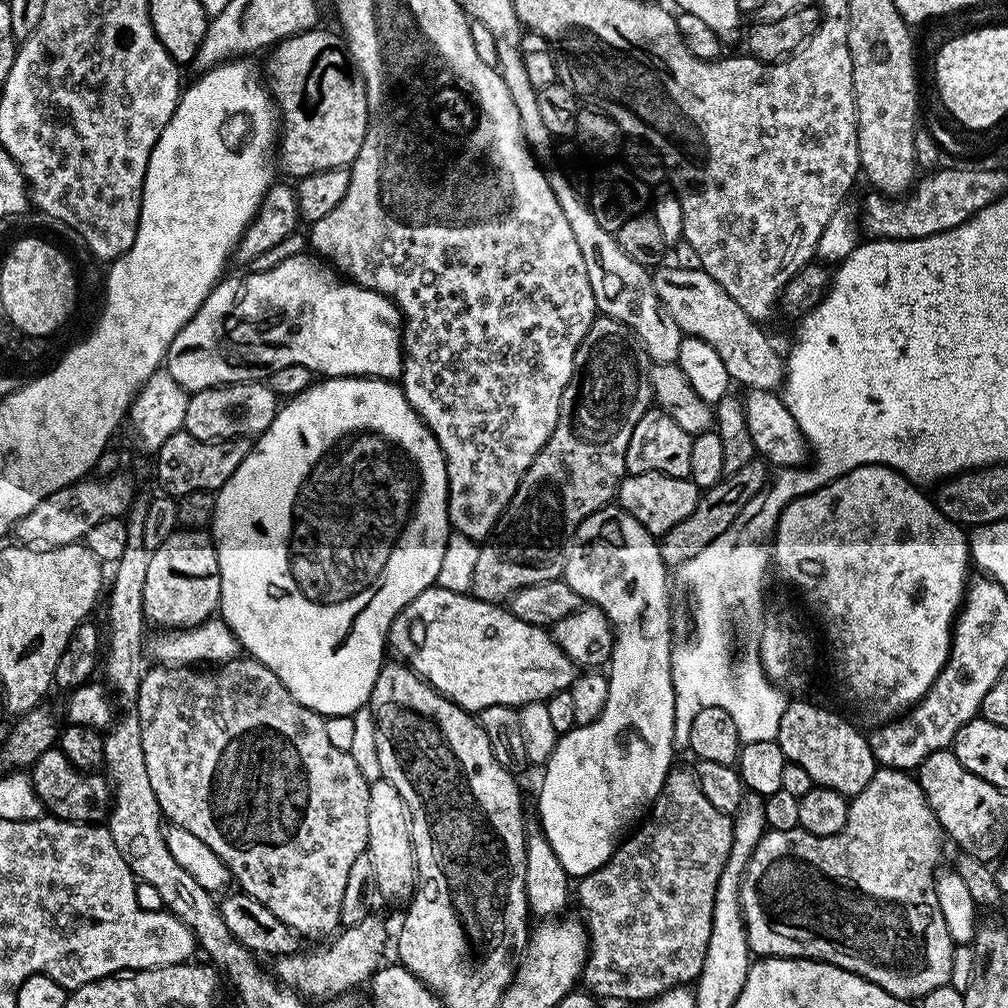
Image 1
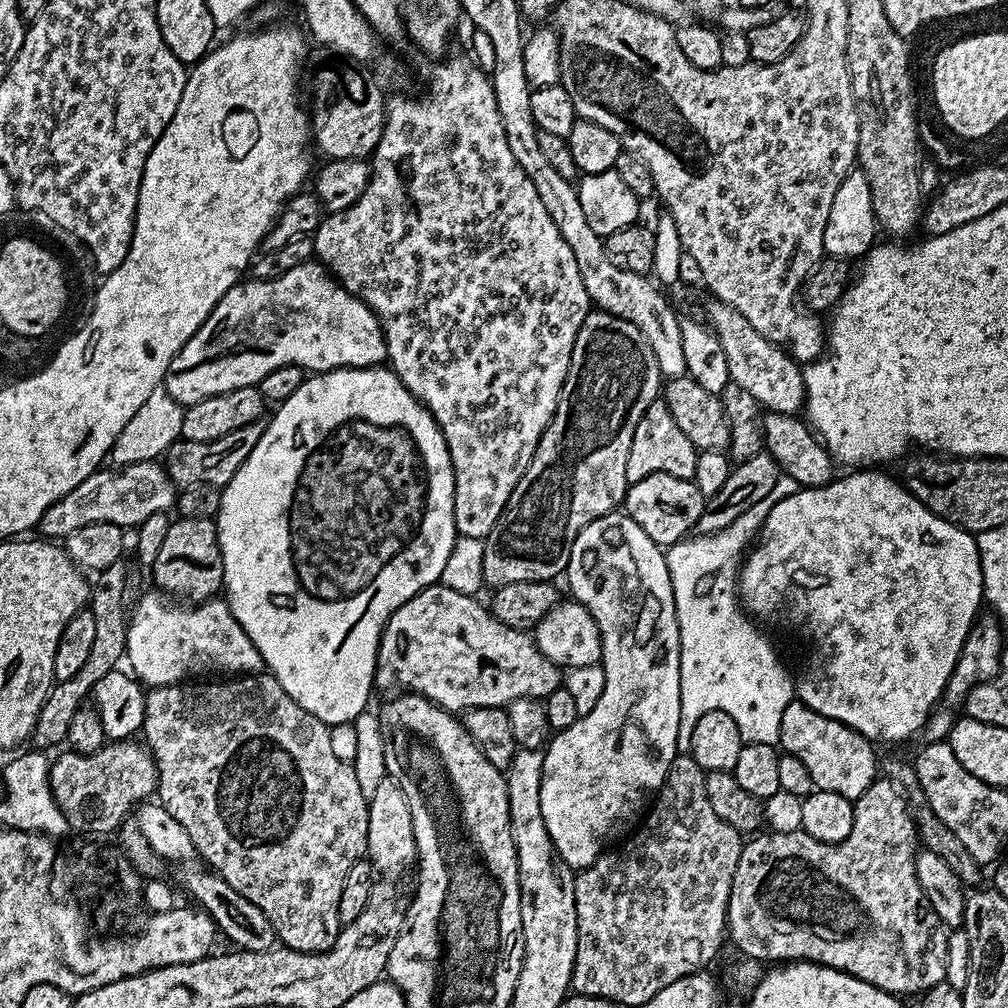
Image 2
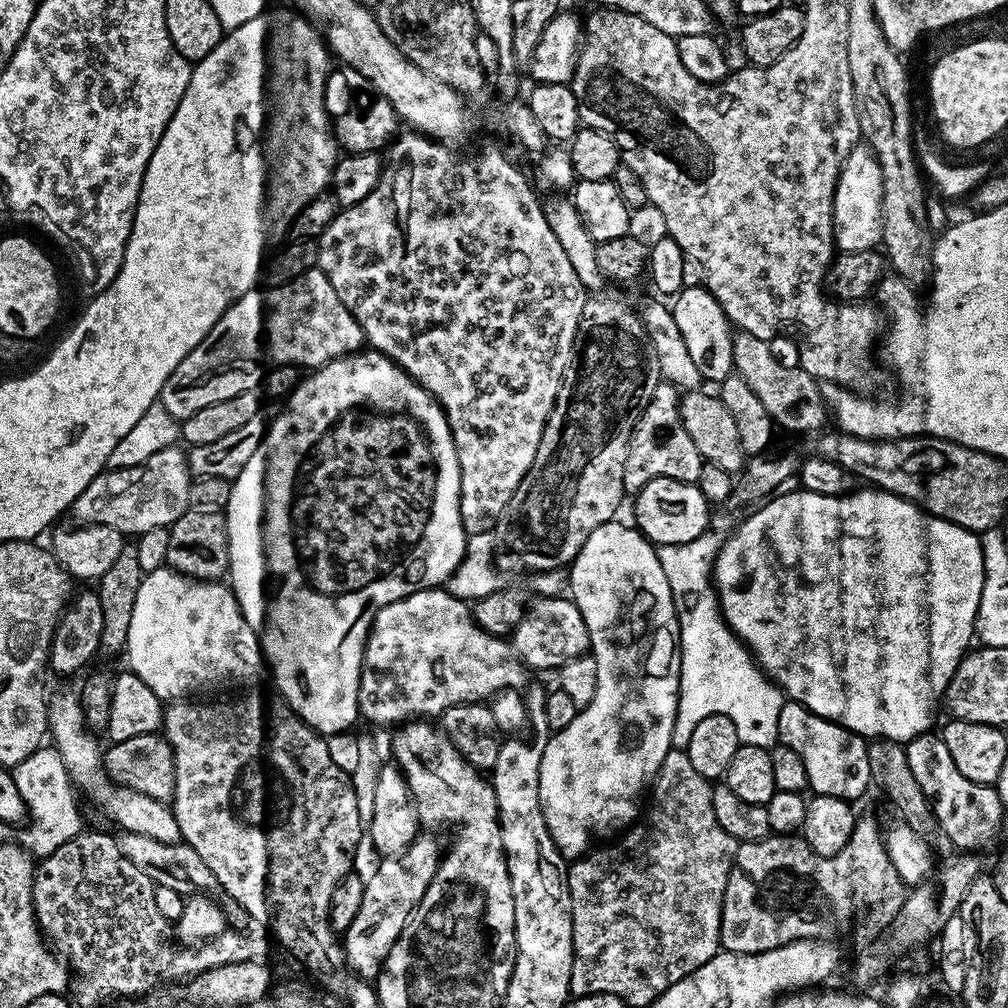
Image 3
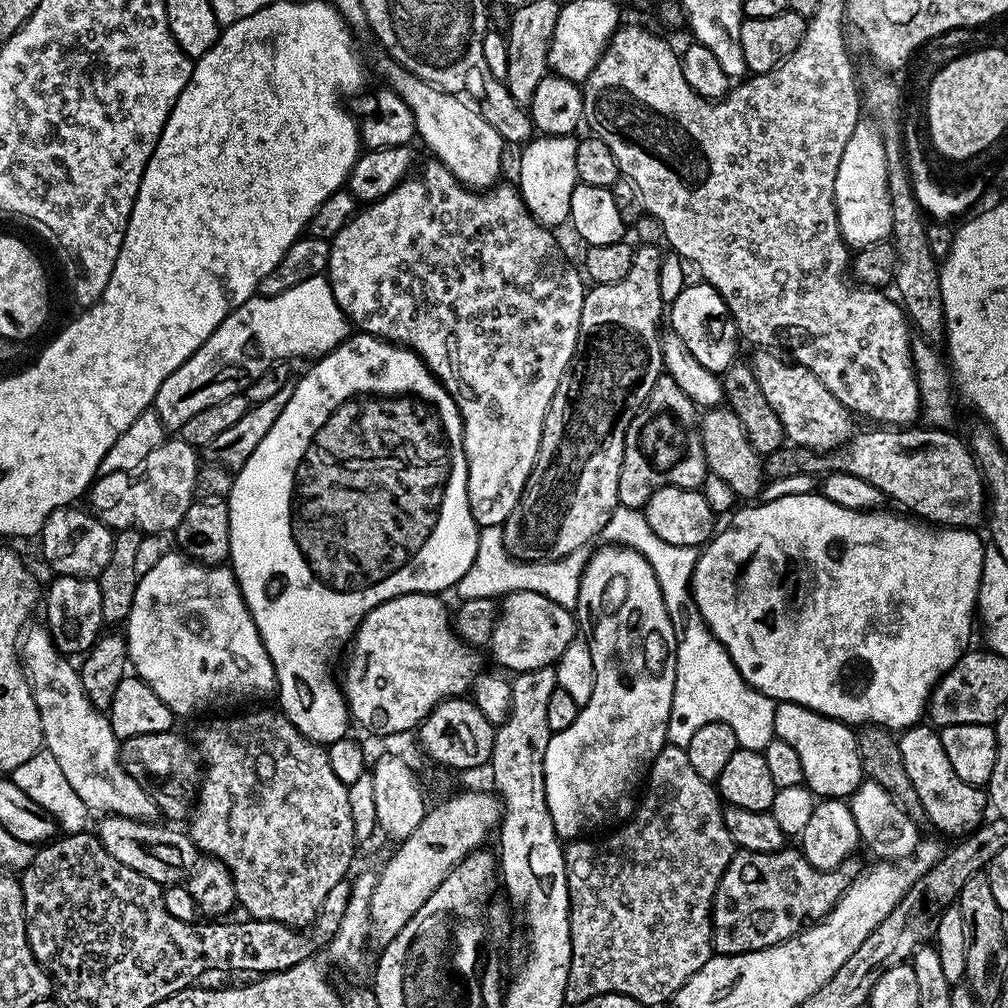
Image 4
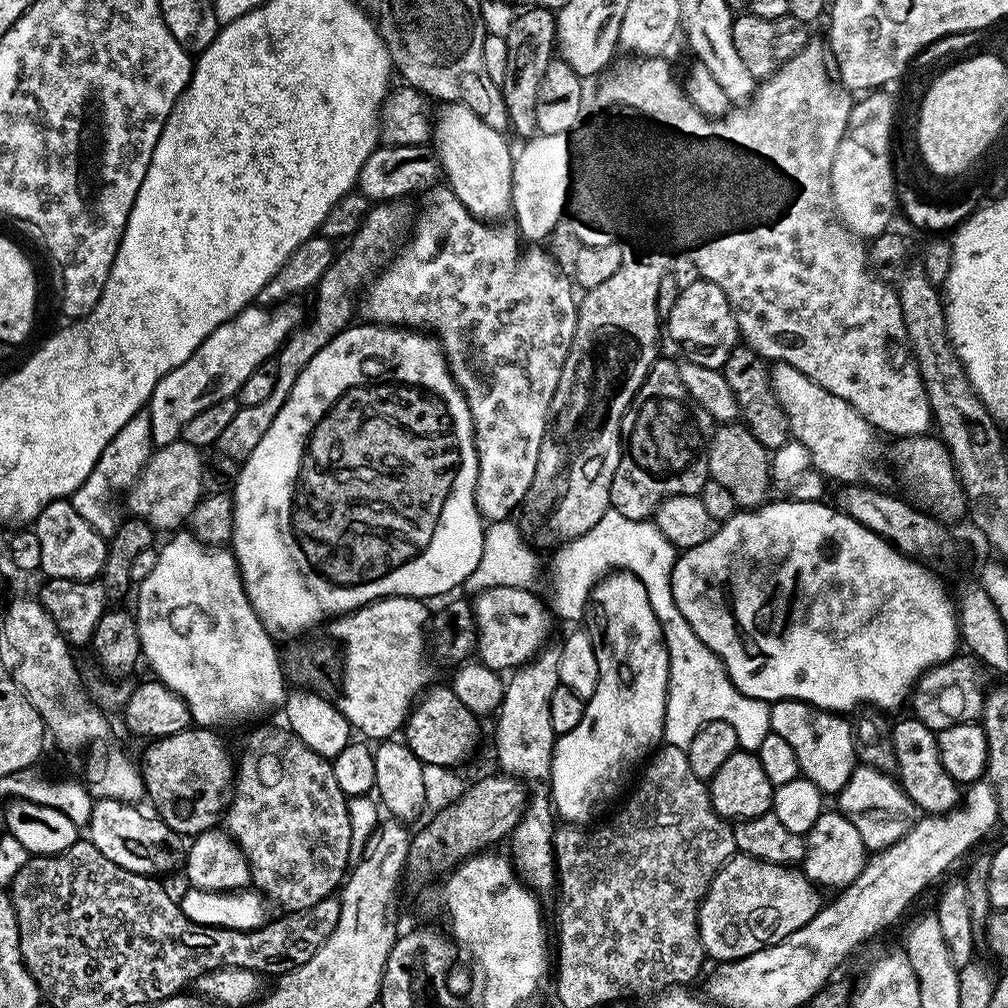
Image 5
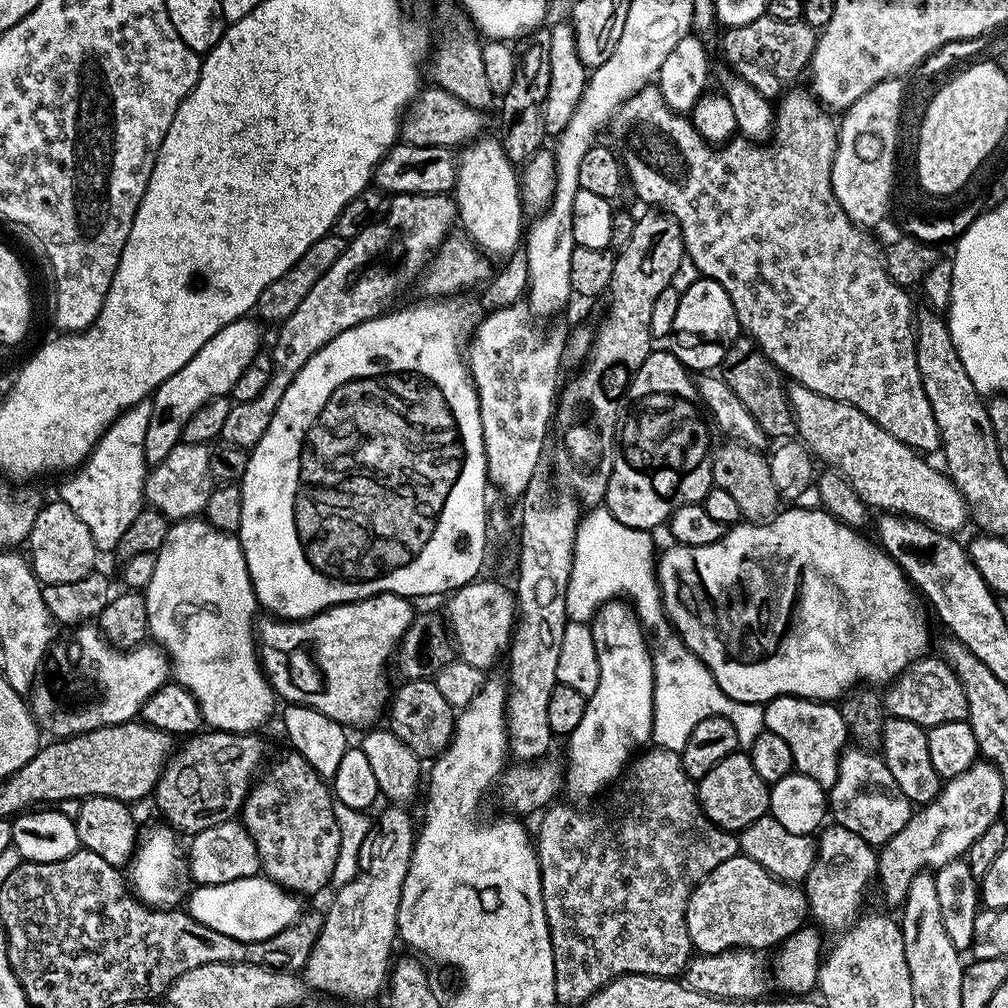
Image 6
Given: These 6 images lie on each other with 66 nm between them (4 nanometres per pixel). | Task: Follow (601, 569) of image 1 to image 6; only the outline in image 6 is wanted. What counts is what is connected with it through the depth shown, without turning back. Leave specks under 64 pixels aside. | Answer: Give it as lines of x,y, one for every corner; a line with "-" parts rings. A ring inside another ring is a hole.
620,598
608,601
592,617
590,627
598,650
598,690
588,697
578,730
566,740
566,792
577,796
572,797
577,801
588,800
619,781
633,757
651,741
654,722
652,653
644,625
631,603

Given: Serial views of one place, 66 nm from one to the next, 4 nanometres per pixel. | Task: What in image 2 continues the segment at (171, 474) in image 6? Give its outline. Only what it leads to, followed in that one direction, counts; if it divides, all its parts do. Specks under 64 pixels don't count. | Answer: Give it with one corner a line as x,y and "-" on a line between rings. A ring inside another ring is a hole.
147,460
123,466
104,466
90,474
70,494
58,498
46,514
42,514
38,528
48,538
63,538
90,526
94,522
110,522
122,529
135,529
146,518
159,512
168,512
175,505
178,489
168,476
163,463

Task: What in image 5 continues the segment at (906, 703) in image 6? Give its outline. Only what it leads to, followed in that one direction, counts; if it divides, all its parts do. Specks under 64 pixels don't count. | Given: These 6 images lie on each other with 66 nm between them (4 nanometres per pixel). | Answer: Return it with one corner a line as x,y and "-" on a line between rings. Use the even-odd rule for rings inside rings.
957,654
945,664
935,664
930,671
921,674
920,679
916,682
916,687
910,693
911,715
915,719
921,720
934,733
946,730
955,724
970,724
979,721
984,715
984,698
986,695
984,676
980,671
982,671
981,665
968,654

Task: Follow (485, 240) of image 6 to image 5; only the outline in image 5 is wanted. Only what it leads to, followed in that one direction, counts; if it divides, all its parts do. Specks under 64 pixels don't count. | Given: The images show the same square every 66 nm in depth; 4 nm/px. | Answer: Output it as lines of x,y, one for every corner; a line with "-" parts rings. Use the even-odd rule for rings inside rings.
445,103
444,108
434,120
434,151
440,158
443,179
447,187
458,198
470,214
485,222
500,222
513,211
511,186
512,186
512,163
514,148
508,145
508,136
503,132
494,130
494,126
486,126
474,110
470,110
464,104

